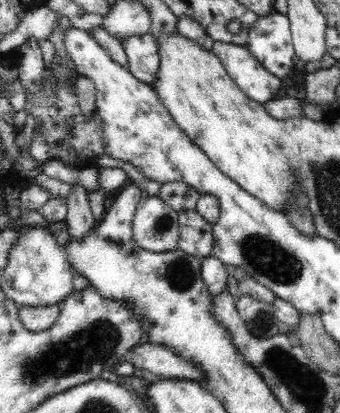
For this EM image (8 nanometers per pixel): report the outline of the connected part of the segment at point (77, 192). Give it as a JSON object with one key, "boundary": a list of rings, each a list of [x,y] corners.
{"boundary":[[[75,185],[67,198],[68,212],[66,222],[71,238],[76,242],[85,240],[86,236],[92,232],[97,224],[93,221],[88,203],[89,197],[86,195],[86,192],[86,189]]]}

